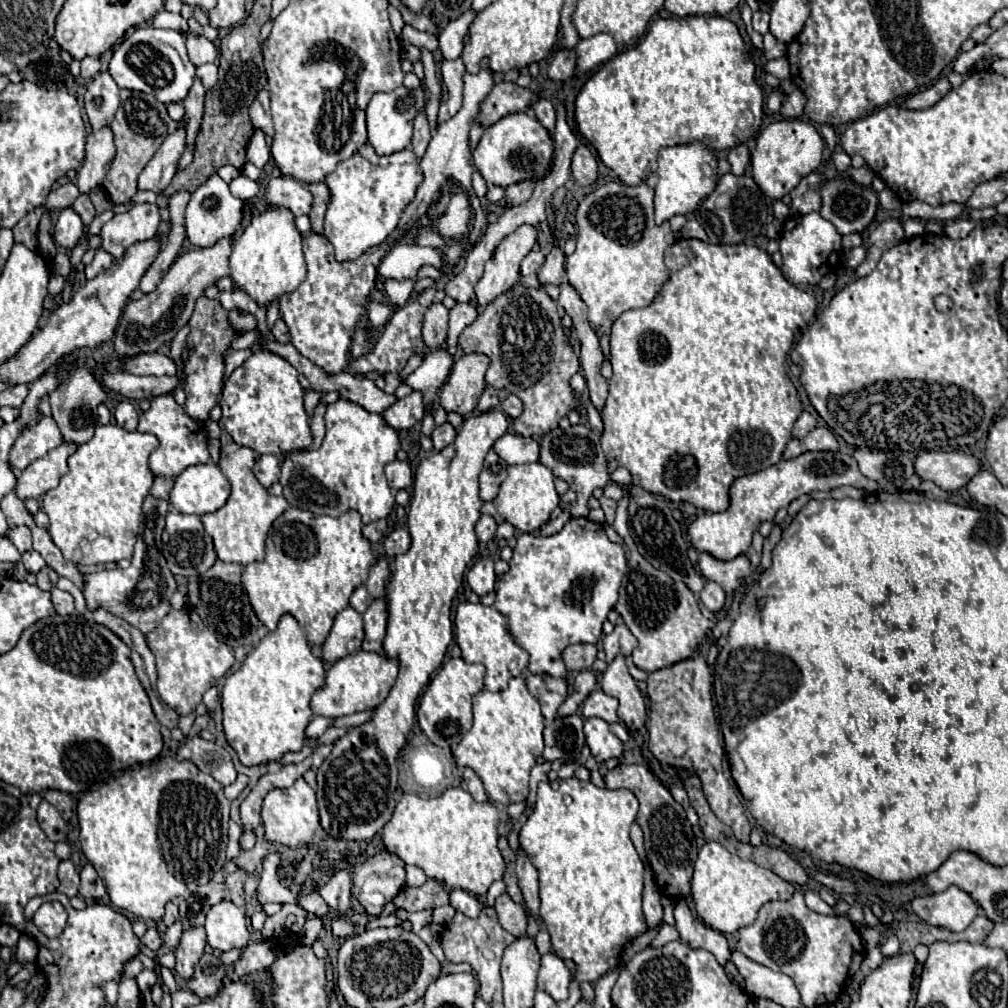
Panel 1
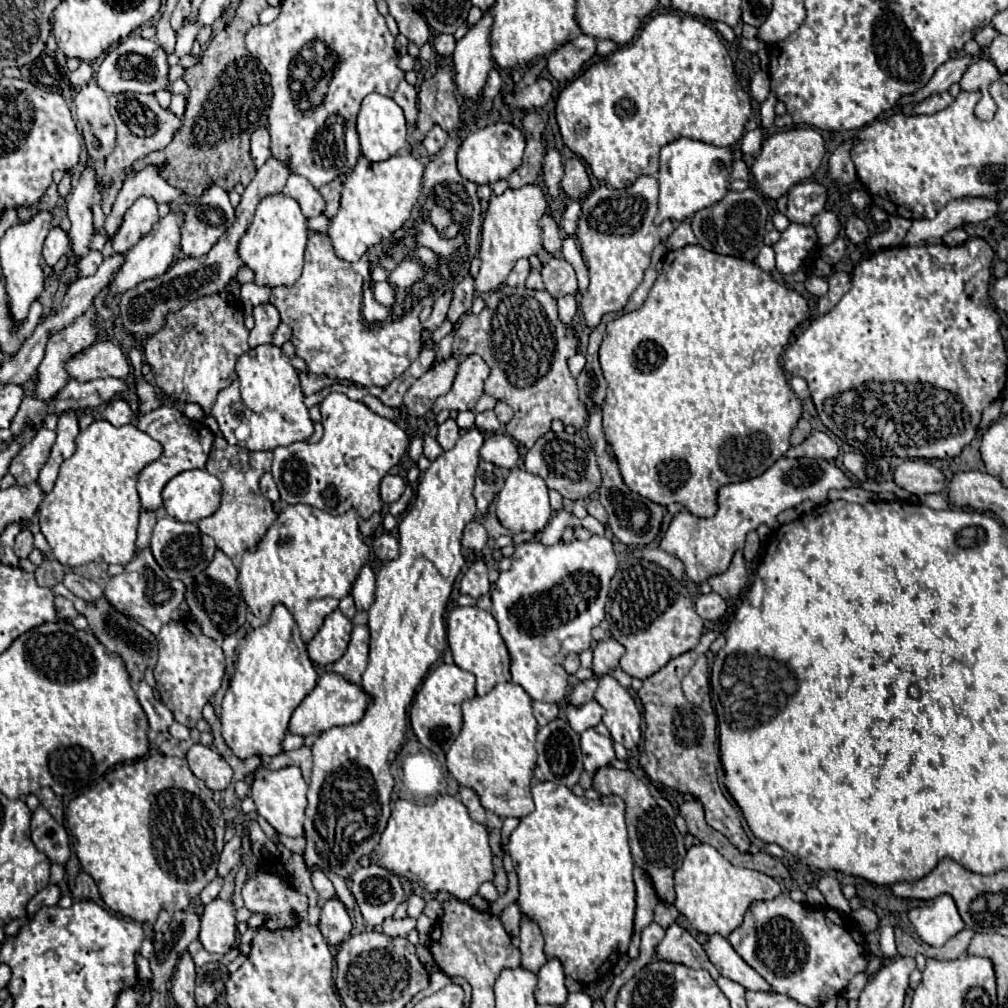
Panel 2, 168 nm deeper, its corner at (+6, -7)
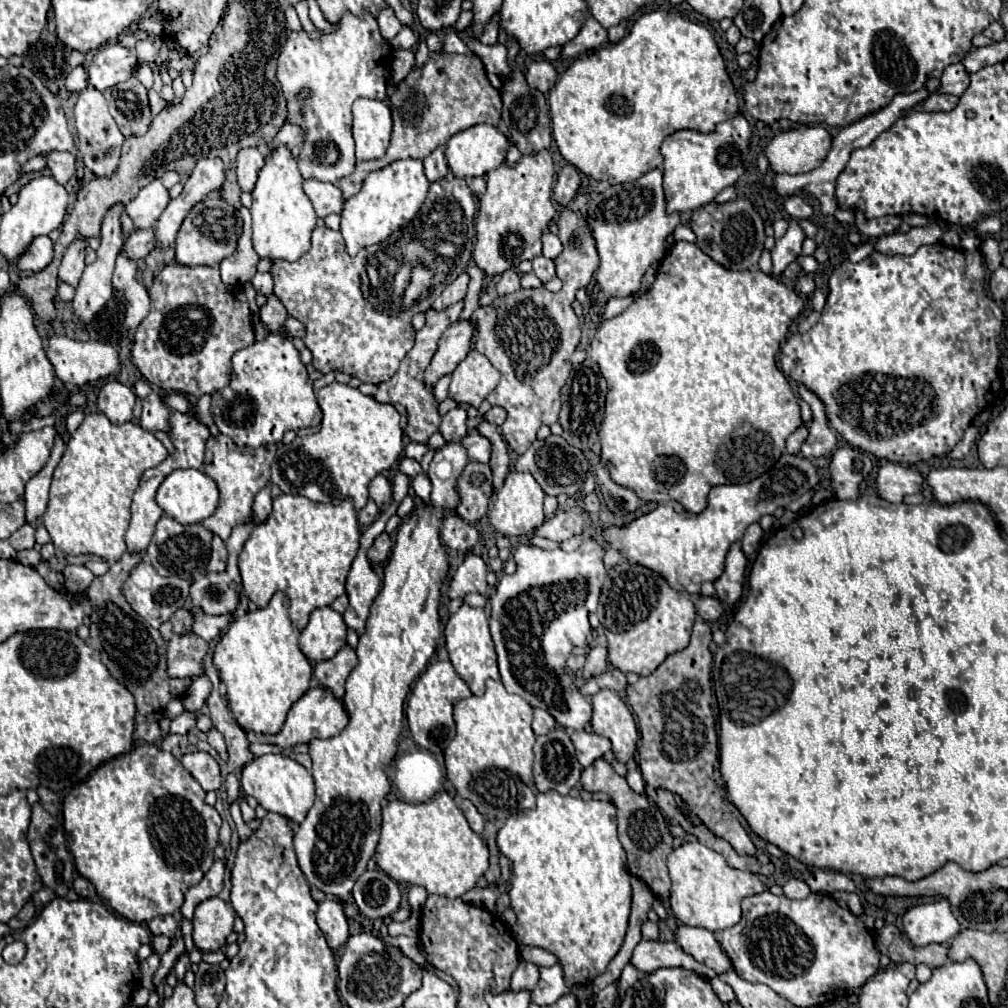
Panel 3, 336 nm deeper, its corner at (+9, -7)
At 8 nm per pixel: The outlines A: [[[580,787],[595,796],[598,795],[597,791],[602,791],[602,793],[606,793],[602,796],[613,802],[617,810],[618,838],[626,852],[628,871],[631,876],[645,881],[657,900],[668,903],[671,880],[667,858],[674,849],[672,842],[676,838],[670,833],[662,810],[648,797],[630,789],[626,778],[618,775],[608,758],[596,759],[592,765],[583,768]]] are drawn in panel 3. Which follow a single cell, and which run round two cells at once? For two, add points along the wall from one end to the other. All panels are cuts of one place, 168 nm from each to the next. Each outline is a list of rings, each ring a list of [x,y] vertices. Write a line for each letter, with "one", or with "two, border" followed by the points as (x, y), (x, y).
A: one

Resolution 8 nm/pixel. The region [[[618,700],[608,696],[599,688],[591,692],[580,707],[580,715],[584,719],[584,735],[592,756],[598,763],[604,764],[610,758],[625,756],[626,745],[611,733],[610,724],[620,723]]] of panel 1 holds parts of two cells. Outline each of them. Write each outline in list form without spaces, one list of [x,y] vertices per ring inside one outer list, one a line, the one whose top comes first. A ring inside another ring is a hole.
[[[599,688],[591,692],[580,707],[580,715],[583,719],[597,717],[608,722],[609,725],[614,722],[620,723],[618,710],[618,700],[613,696],[608,696]]]
[[[591,717],[584,719],[584,735],[592,756],[598,763],[604,764],[610,758],[625,756],[626,745],[611,733],[610,725],[603,719]]]

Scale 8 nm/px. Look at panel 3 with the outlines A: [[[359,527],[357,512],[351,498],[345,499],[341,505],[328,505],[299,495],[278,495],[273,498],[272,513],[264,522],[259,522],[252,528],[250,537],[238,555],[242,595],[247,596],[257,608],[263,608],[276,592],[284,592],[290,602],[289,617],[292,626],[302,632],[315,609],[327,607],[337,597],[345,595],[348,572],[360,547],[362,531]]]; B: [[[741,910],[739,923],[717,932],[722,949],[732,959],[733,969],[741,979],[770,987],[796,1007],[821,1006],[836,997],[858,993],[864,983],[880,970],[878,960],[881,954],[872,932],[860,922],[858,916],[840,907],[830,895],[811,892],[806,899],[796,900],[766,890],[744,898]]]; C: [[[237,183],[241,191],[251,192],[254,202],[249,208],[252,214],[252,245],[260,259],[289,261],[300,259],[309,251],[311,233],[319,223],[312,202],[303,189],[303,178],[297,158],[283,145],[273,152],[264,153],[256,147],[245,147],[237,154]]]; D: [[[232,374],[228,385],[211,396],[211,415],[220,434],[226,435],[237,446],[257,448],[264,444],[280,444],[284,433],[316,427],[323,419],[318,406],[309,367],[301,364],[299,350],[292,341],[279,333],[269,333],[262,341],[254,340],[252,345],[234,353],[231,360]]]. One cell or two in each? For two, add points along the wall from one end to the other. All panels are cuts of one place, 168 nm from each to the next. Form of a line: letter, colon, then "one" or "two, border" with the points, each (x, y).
A: one
B: one
C: two, border (266, 153), (264, 163), (257, 172), (255, 184), (251, 192)
D: one

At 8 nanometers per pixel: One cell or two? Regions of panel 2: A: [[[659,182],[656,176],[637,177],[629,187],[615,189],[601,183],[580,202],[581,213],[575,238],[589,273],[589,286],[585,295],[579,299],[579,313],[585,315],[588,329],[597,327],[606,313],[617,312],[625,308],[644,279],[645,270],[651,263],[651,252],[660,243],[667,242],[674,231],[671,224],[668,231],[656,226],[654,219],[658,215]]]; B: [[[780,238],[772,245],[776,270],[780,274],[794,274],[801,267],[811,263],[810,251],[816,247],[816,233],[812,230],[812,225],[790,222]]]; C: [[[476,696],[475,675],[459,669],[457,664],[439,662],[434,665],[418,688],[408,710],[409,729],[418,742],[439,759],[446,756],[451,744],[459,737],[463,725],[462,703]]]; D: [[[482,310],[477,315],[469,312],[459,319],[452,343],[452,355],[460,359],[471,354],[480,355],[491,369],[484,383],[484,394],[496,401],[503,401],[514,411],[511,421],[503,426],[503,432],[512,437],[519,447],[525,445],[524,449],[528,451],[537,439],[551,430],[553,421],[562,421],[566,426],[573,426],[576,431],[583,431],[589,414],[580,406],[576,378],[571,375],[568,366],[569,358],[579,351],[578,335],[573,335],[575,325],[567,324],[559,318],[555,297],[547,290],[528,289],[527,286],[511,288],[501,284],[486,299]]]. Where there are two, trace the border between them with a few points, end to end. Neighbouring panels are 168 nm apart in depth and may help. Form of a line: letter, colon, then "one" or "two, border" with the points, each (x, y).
A: one
B: one
C: one
D: one

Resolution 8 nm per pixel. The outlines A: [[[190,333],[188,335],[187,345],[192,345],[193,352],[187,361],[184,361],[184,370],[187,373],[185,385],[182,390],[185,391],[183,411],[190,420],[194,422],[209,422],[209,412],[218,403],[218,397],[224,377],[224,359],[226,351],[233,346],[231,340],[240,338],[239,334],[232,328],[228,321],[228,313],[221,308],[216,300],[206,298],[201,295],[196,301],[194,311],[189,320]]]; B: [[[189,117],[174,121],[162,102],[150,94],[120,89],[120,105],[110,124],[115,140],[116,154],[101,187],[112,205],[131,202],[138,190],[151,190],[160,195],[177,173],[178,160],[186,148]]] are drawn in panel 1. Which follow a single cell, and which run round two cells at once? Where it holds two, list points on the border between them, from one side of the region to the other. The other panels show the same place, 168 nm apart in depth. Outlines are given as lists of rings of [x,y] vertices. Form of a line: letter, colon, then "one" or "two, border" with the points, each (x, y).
A: one
B: two, border (179, 121), (175, 129), (164, 139), (140, 172), (137, 178), (138, 189)

